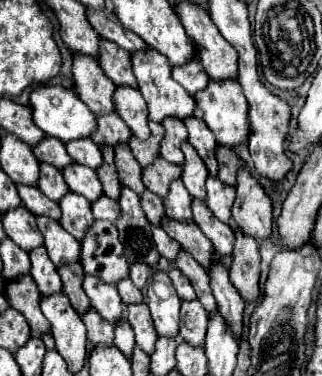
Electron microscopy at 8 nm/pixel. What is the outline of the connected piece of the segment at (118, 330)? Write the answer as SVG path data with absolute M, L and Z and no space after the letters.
M120 318L114 326L114 346L126 356L132 356L132 346L134 346L134 330L126 318Z

